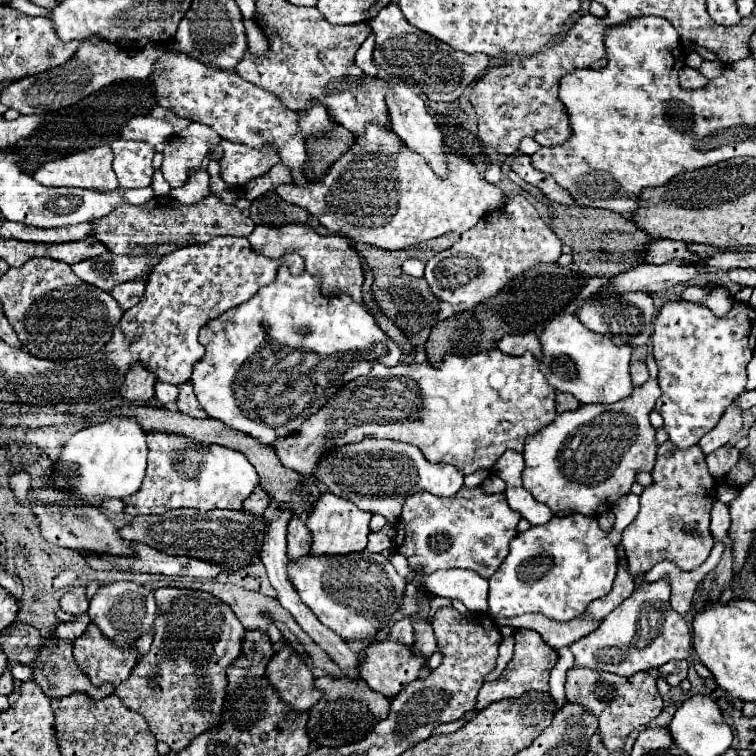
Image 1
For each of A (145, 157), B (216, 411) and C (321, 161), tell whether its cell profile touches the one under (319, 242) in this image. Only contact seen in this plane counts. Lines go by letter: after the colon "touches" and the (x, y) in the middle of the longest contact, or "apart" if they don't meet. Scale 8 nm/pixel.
A: apart
B: touches (333, 294)
C: apart

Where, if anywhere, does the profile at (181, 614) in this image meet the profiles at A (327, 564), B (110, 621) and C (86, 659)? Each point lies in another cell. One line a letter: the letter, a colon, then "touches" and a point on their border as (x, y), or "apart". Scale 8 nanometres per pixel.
A: apart
B: touches (156, 609)
C: touches (129, 675)

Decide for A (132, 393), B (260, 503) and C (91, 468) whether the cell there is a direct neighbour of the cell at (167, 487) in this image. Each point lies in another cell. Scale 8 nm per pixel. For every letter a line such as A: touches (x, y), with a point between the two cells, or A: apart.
A: apart
B: touches (249, 496)
C: touches (145, 470)

